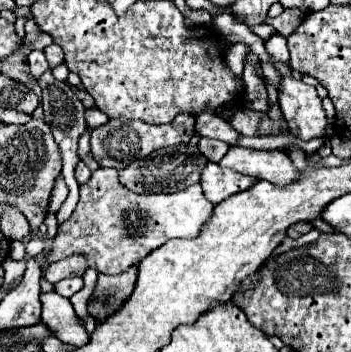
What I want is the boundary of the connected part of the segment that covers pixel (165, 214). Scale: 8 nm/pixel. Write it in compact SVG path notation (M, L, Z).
M99 168L79 186L79 202L71 218L59 224L59 232L47 250L47 262L73 254L87 258L89 268L103 274L119 274L139 264L147 254L171 238L195 238L211 218L213 204L203 196L201 186L189 186L175 194L131 194L117 180L117 170Z

